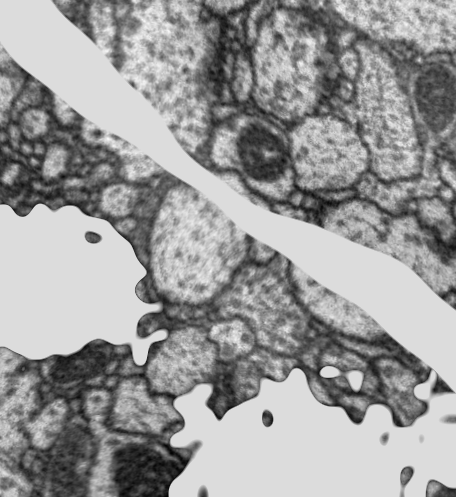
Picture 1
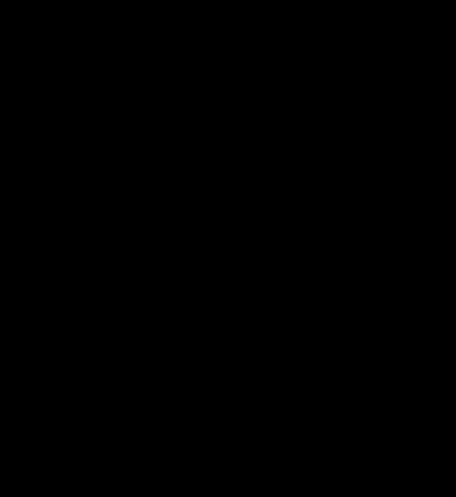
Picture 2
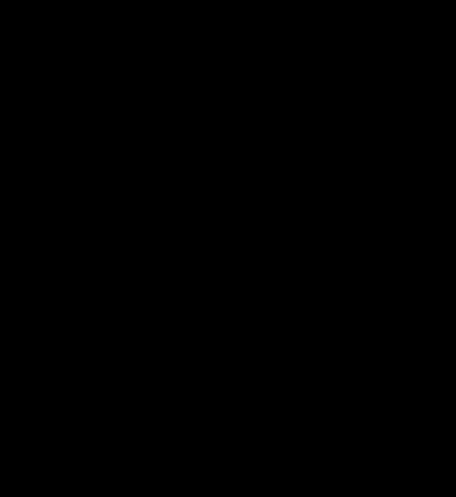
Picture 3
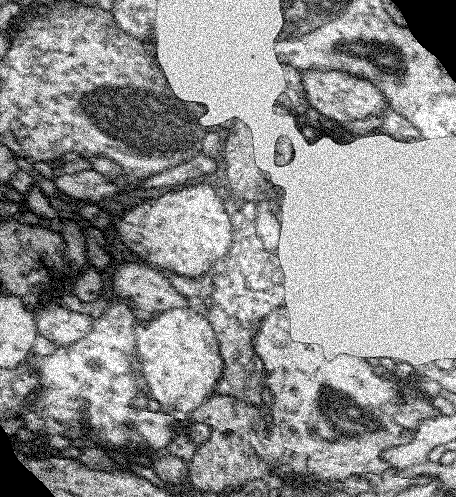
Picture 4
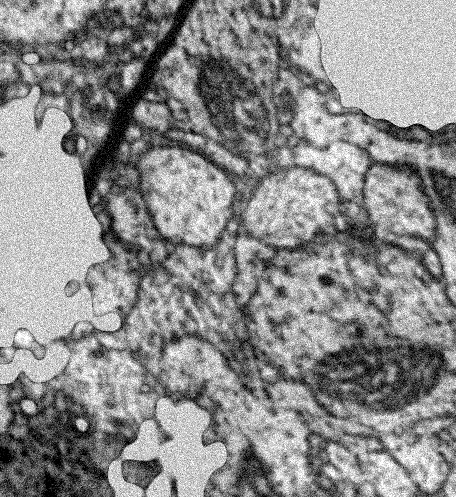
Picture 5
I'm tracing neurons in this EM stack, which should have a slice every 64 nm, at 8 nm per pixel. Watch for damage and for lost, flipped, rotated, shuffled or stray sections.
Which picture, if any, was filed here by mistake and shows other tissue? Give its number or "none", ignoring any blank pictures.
none

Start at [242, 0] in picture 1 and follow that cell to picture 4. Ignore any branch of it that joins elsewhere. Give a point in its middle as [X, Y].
[8, 345]

